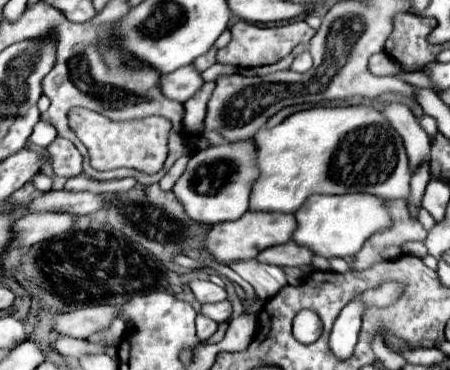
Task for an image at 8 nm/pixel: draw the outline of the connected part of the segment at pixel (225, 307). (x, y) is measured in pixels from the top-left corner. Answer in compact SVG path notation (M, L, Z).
M228 300L224 302L218 302L218 304L204 304L202 306L202 314L216 320L218 324L220 322L228 322L230 316L232 316L232 304Z

